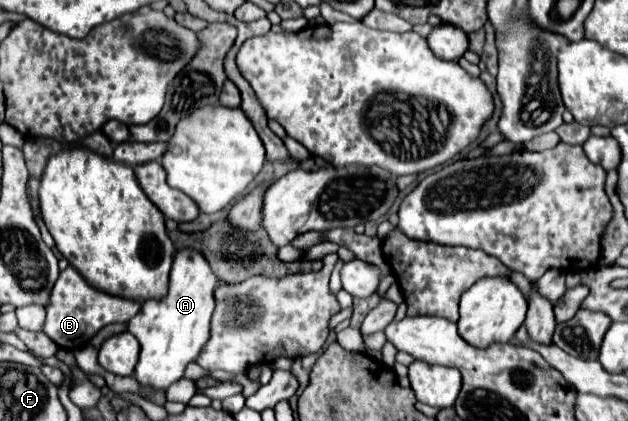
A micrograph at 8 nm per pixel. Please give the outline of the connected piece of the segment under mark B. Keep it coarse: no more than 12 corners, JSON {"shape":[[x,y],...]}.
{"shape":[[73,266],[51,290],[43,332],[59,348],[87,346],[129,322],[141,300],[101,292]]}

